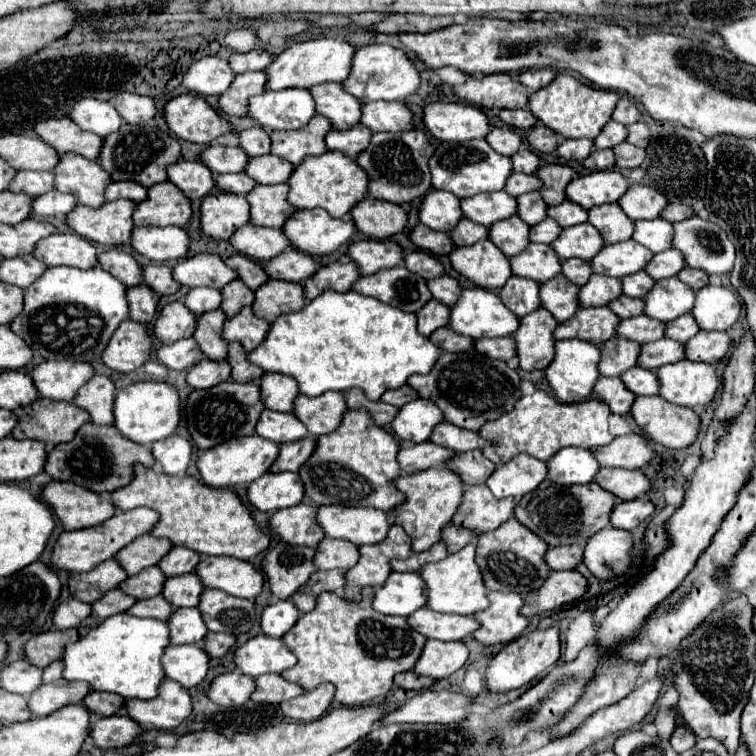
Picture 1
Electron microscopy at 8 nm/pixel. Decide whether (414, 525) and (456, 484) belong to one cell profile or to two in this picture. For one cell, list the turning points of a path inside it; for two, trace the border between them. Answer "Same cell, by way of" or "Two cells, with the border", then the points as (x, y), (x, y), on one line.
Same cell, by way of (431, 507)

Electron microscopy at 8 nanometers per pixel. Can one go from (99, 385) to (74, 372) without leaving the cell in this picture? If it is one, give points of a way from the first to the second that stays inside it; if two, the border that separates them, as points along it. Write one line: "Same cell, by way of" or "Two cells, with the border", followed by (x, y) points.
Two cells, with the border (73, 402), (73, 399), (77, 396), (78, 390), (83, 385), (85, 385), (85, 383), (88, 383), (90, 381), (90, 378), (93, 378), (98, 372)

